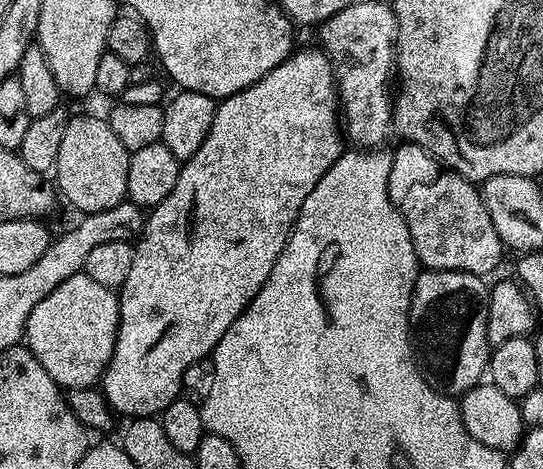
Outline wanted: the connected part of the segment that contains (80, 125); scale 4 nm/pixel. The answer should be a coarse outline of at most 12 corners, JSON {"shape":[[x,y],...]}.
{"shape":[[73,114],[55,186],[80,213],[128,193],[129,154],[107,118]]}

